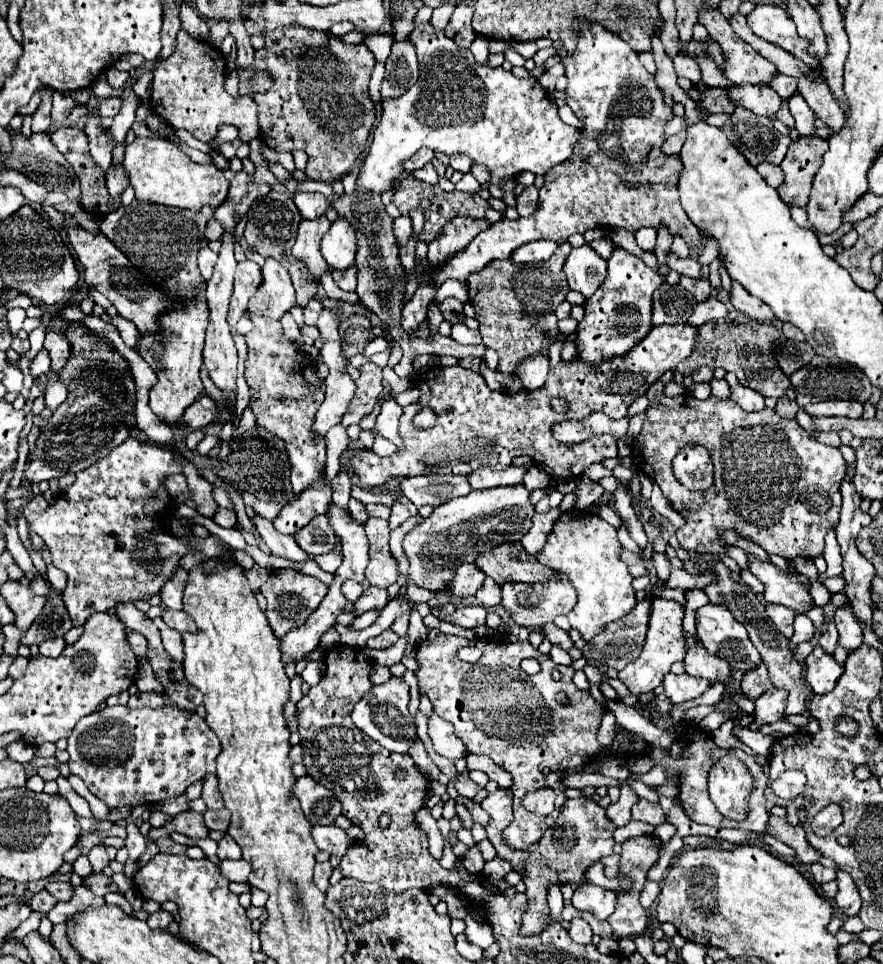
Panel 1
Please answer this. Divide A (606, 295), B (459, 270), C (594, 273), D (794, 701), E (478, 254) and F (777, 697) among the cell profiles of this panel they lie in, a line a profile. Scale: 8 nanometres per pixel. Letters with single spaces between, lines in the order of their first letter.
A
B E
C
D
F

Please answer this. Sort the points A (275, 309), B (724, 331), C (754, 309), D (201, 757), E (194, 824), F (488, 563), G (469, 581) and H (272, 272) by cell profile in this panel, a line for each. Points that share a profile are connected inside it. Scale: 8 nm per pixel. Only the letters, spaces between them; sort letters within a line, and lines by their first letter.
A H
B
C
D
E
F
G

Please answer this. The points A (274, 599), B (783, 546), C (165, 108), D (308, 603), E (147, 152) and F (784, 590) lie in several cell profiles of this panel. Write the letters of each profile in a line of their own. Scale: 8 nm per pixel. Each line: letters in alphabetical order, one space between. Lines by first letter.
A D
B
C
E
F

